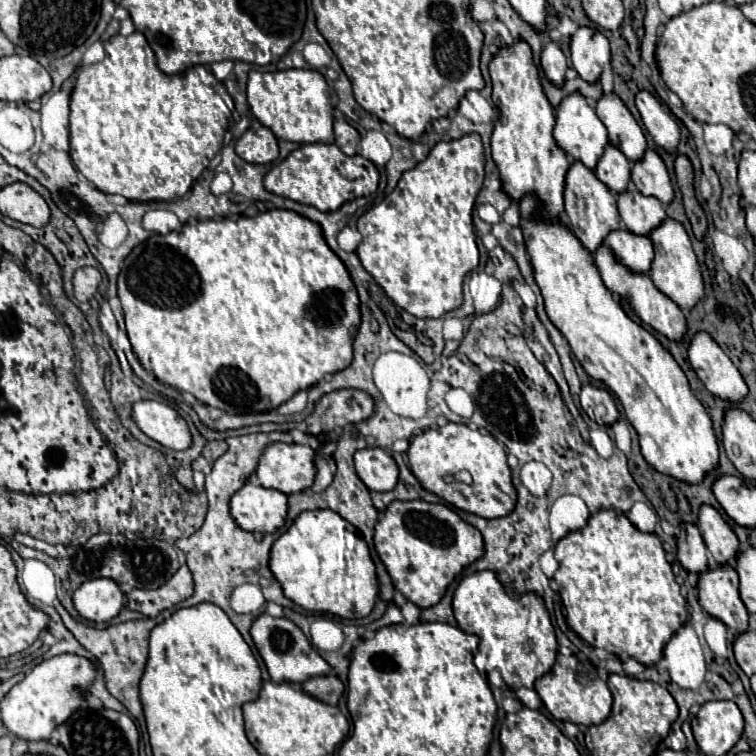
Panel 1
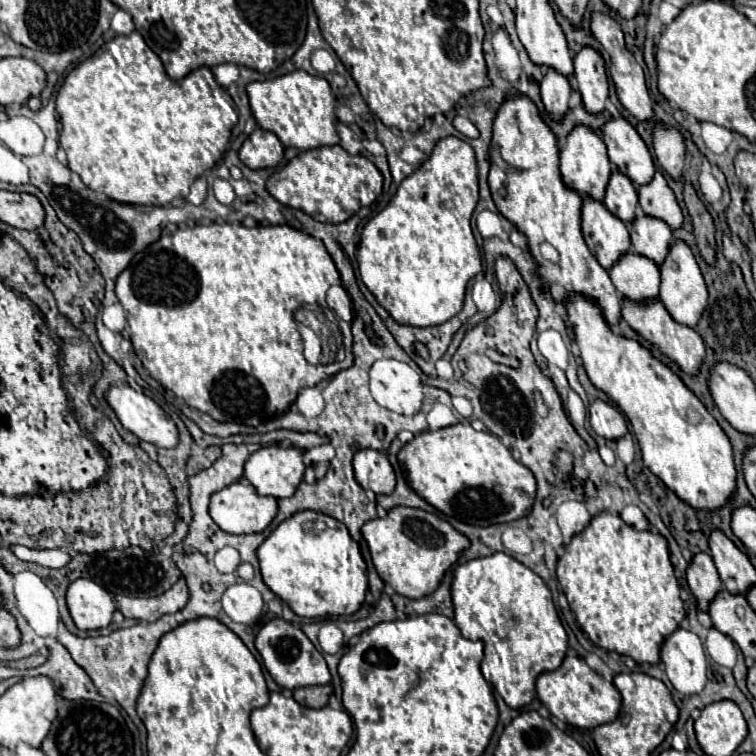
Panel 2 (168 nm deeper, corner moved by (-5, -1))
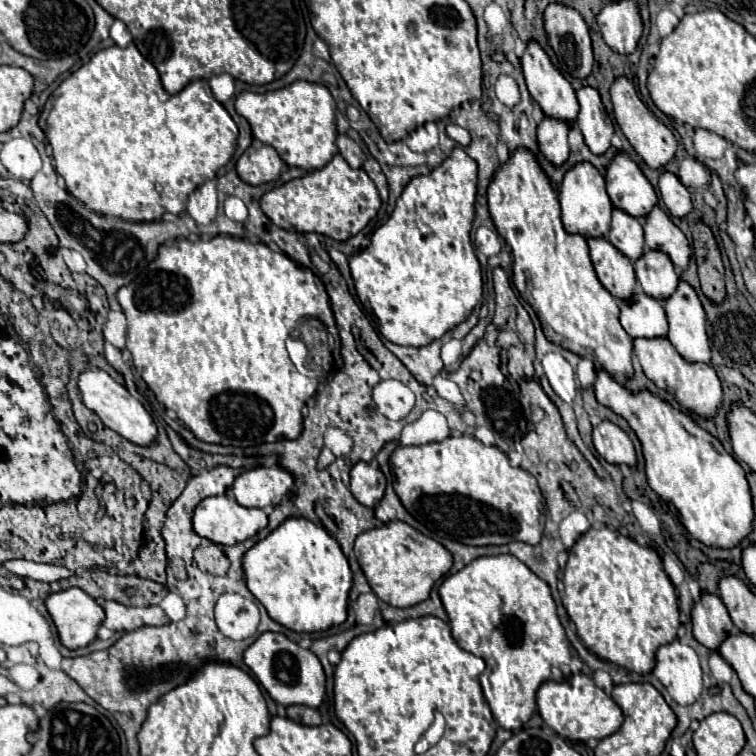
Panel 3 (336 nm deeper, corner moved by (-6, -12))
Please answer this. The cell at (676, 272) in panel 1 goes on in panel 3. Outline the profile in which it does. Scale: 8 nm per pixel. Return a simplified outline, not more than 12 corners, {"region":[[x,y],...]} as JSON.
{"region":[[688,282],[664,302],[668,340],[690,364],[710,364],[704,308]]}

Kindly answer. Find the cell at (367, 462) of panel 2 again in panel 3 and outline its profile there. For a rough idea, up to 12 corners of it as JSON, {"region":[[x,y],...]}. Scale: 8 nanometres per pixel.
{"region":[[368,462],[352,466],[350,488],[362,506],[374,510],[386,478]]}

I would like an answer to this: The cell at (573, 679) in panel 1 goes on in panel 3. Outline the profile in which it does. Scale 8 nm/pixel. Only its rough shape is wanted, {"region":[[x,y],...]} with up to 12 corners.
{"region":[[592,676],[542,684],[542,720],[564,740],[614,734],[618,704]]}

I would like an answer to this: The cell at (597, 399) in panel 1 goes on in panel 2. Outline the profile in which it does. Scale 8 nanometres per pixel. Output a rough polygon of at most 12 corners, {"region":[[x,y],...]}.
{"region":[[595,399],[589,421],[597,435],[619,439],[629,433],[625,417]]}

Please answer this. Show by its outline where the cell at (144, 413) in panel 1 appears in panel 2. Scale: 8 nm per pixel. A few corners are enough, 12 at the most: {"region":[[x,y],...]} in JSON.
{"region":[[129,385],[105,393],[121,425],[157,447],[179,445],[175,421]]}

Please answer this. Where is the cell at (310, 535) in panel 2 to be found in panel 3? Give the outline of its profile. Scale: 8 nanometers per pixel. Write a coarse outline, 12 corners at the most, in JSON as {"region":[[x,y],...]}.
{"region":[[288,518],[244,552],[248,590],[294,632],[346,620],[338,542]]}

